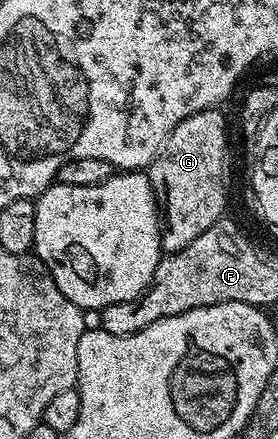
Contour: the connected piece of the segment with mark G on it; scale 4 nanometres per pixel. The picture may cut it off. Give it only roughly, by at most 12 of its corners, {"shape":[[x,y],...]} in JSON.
{"shape":[[186,116],[151,166],[167,253],[225,217],[228,122]]}

